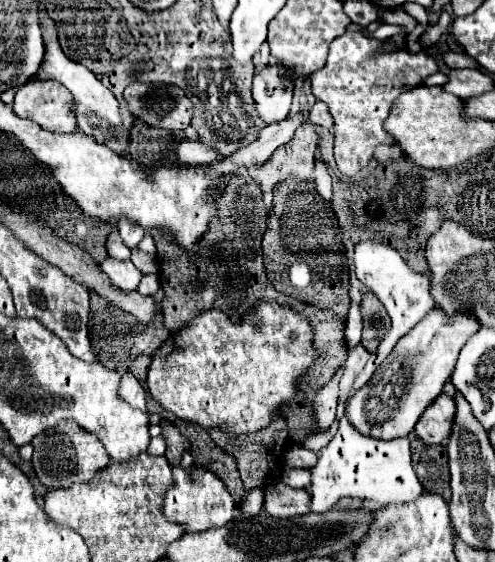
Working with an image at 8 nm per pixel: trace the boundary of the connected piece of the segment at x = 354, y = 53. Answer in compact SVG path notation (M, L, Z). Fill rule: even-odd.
M345 32L335 38L329 48L327 64L313 72L311 92L317 100L329 106L335 122L335 160L343 176L355 176L373 160L373 150L379 144L393 146L393 138L383 130L383 122L397 94L419 86L429 74L439 72L433 56L419 52L411 56L407 50L377 54L381 40L363 32Z

